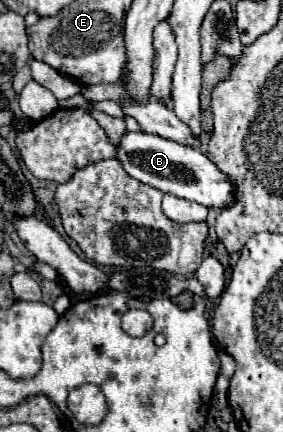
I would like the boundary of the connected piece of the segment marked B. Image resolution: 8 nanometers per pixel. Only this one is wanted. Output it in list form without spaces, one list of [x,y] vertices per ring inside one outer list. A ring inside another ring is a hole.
[[[127,133],[117,149],[117,159],[123,161],[127,173],[131,173],[137,181],[157,187],[163,193],[173,193],[181,199],[195,201],[203,207],[227,209],[235,205],[235,183],[199,149],[191,149],[189,145],[179,145],[149,133]]]

